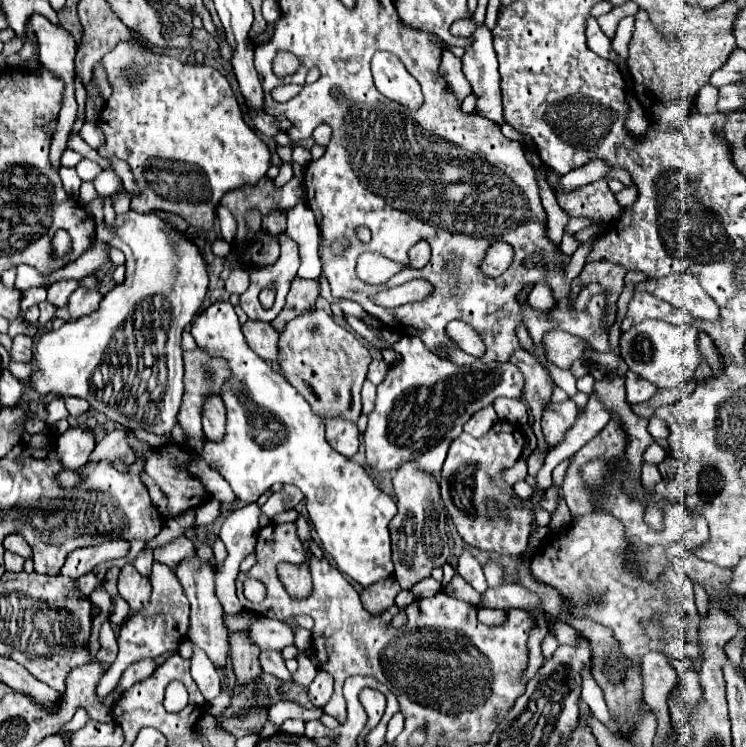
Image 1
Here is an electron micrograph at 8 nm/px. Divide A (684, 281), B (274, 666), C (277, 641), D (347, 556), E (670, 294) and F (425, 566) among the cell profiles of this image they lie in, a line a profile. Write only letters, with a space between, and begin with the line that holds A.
A E
B
C
D
F

